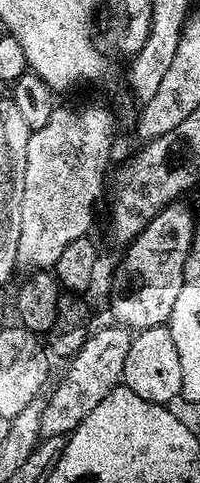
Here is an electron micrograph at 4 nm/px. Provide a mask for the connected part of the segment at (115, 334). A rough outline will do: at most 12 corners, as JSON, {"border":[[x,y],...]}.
{"border":[[96,328],[40,415],[40,436],[71,435],[121,383],[132,334]]}

